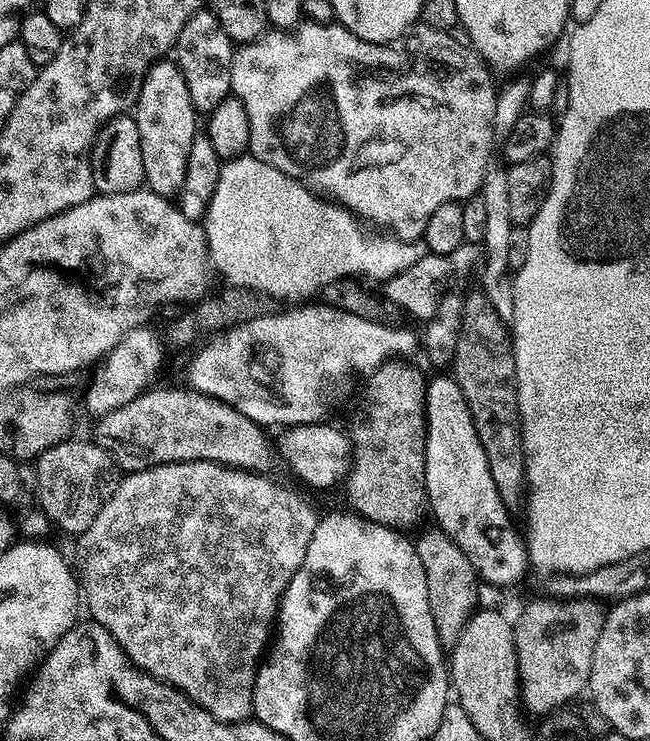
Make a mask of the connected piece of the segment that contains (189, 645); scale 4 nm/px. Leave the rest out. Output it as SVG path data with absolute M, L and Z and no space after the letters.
M191 460L154 466L144 472L127 473L116 485L106 506L102 506L98 518L94 518L88 529L75 537L74 568L78 573L83 607L91 619L110 630L118 646L122 646L124 653L144 672L173 688L179 688L214 718L227 724L239 724L252 716L256 670L269 647L270 637L278 620L280 599L284 597L290 578L294 578L294 574L302 566L302 558L306 558L306 546L310 546L310 538L314 538L317 519L318 512L294 489L271 480L268 474L249 472L247 468L232 468L229 464L209 460Z

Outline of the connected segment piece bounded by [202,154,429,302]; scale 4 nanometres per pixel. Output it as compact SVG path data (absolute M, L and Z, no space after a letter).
M251 154L229 160L221 167L214 198L202 223L215 271L219 275L221 272L229 285L270 294L277 302L311 301L315 292L323 293L330 282L345 278L369 276L364 278L387 282L429 253L423 239L402 240L388 234L364 237L361 221L348 209L317 196L294 178L282 174L282 170L266 166L266 162Z

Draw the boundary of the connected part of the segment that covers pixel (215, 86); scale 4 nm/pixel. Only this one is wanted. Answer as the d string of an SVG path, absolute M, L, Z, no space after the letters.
M211 10L195 12L190 22L182 26L182 34L178 34L176 39L174 63L178 65L182 78L186 80L186 90L190 92L190 102L197 113L213 112L218 102L222 102L230 95L233 51L233 40L226 34L226 30L222 30L218 18Z

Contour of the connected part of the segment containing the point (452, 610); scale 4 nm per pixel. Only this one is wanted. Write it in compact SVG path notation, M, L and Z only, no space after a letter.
M431 531L415 537L414 543L418 558L422 558L422 570L426 570L426 594L430 594L434 630L438 632L441 645L451 646L458 642L458 634L462 634L468 619L478 611L476 599L480 596L481 585L474 566L470 566L470 558L466 558L466 554L458 550L456 543L446 533Z

